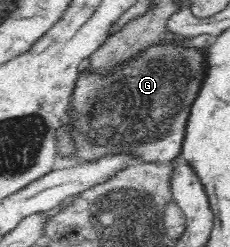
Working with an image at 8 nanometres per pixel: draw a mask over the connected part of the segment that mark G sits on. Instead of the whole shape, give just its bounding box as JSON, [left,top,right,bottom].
[70,35,204,163]

